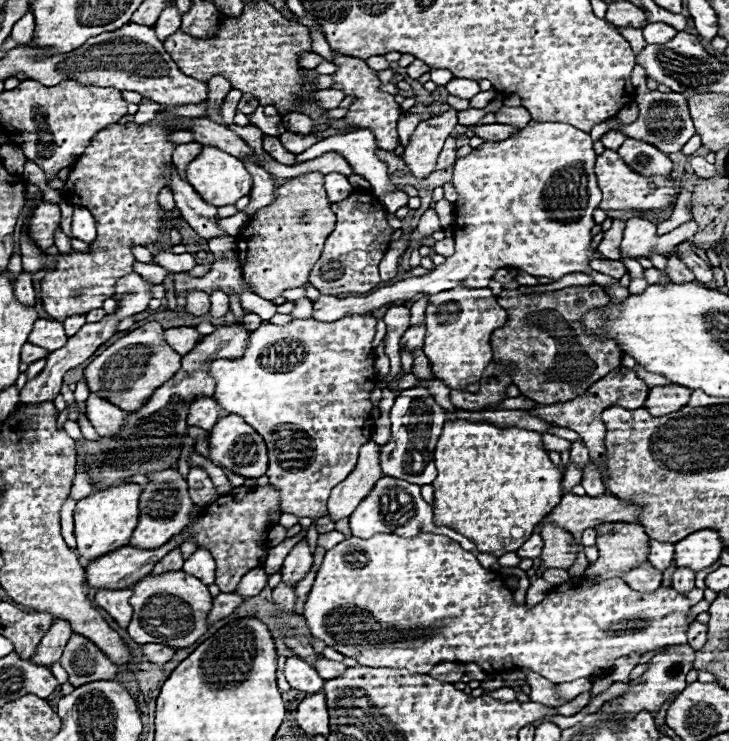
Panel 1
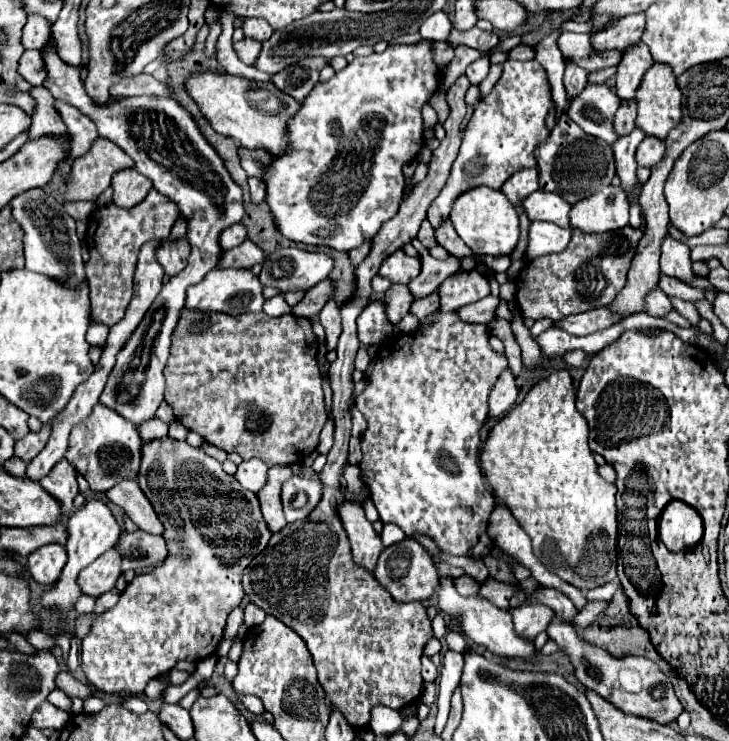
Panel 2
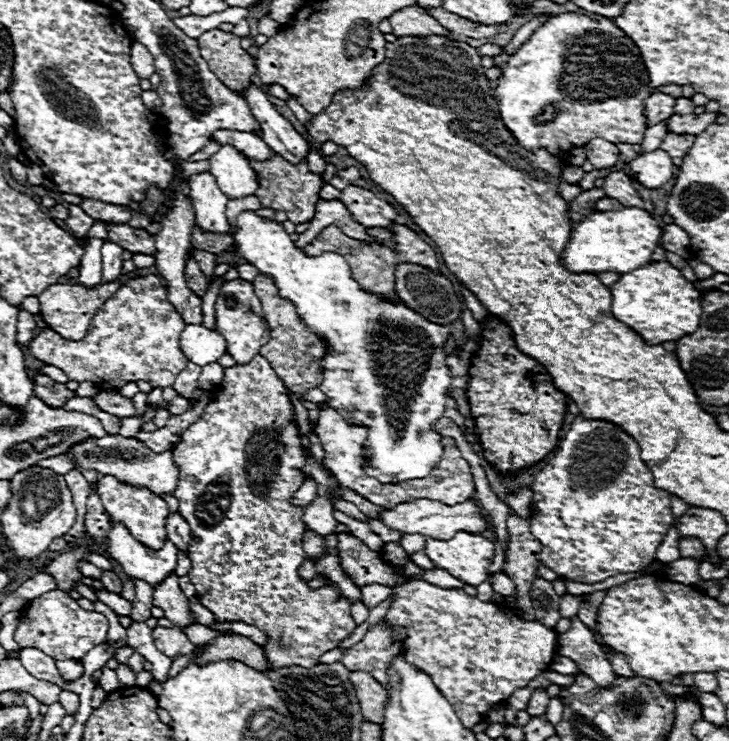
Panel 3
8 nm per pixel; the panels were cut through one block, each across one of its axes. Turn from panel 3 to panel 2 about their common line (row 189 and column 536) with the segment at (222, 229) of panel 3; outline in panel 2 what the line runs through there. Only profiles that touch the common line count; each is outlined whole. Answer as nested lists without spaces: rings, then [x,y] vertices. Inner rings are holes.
[[[536,190],[522,204],[524,204],[524,210],[530,220],[546,220],[546,222],[554,222],[562,228],[570,228],[568,214],[570,214],[572,206],[562,196],[550,194],[544,190]]]

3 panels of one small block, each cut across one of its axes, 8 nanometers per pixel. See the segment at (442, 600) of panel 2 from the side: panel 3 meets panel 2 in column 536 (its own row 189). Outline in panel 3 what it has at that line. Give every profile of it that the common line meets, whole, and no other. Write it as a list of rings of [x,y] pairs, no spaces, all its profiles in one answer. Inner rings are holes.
[[[654,150],[654,152],[644,152],[644,154],[638,154],[634,160],[632,160],[632,172],[634,172],[634,178],[654,190],[654,188],[660,188],[662,184],[666,184],[672,176],[674,176],[674,162],[670,160],[670,156],[664,152],[664,150]]]

